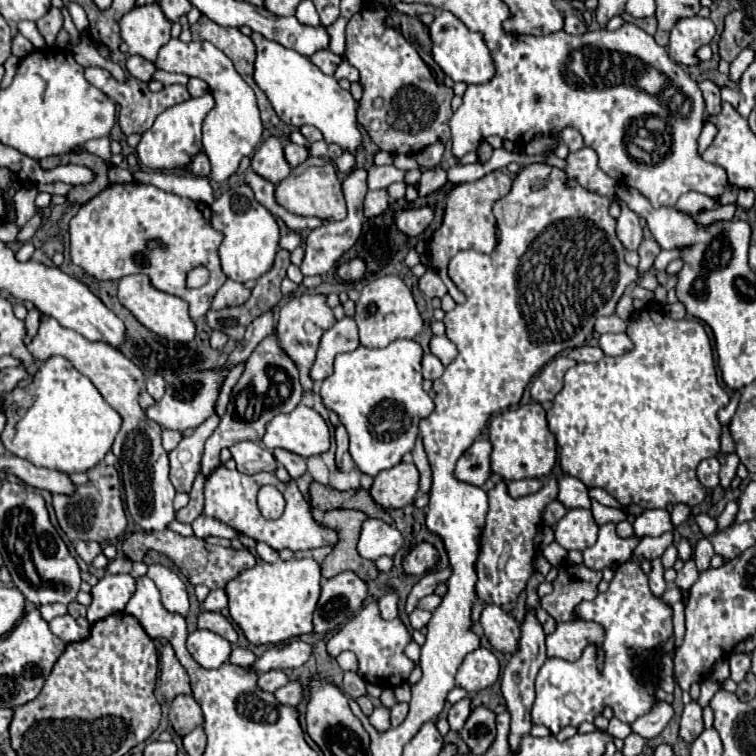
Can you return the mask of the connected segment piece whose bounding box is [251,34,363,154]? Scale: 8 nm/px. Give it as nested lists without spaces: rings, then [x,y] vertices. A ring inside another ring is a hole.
[[[251,34],[251,40],[257,46],[255,60],[255,82],[269,96],[277,116],[291,126],[315,126],[321,130],[327,144],[337,144],[345,152],[357,154],[363,150],[363,136],[357,124],[359,102],[353,100],[349,90],[341,90],[339,82],[333,76],[323,74],[307,56],[301,56],[295,50],[289,50],[277,42],[263,38],[261,34]]]

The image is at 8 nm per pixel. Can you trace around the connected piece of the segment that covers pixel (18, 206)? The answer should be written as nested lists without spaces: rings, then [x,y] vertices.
[[[21,188],[17,190],[17,194],[13,196],[13,206],[15,206],[15,224],[23,226],[27,220],[31,220],[37,212],[35,206],[35,196],[37,190],[35,188]]]

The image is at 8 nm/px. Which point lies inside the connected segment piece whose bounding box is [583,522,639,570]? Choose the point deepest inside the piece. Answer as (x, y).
(609, 550)

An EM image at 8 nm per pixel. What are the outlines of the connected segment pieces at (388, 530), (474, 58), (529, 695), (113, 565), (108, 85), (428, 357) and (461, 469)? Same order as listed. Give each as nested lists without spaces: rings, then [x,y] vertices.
[[[367,518],[361,530],[357,552],[367,560],[377,560],[379,556],[395,556],[403,546],[403,536],[395,526],[385,524],[383,520]]]
[[[441,10],[435,14],[435,20],[429,24],[429,34],[433,40],[433,60],[441,66],[441,70],[453,80],[453,82],[465,82],[465,84],[485,84],[495,76],[493,60],[489,54],[489,48],[483,42],[483,36],[477,32],[471,32],[457,16],[453,16],[447,10]]]
[[[533,610],[527,612],[525,616],[525,622],[521,626],[521,640],[519,640],[519,646],[517,646],[517,652],[511,656],[505,672],[503,672],[503,678],[501,678],[501,690],[503,690],[503,698],[505,698],[505,704],[507,704],[507,710],[511,714],[511,736],[509,736],[509,744],[513,750],[519,748],[519,740],[523,734],[527,734],[533,726],[531,722],[531,706],[533,706],[533,700],[535,700],[535,676],[541,668],[541,664],[547,660],[547,654],[545,654],[545,634],[543,634],[543,628],[541,624],[537,622]]]
[[[123,556],[123,558],[115,558],[115,560],[111,560],[109,562],[109,566],[107,566],[107,572],[111,572],[111,574],[119,574],[119,572],[131,572],[131,560],[127,558],[127,556]]]
[[[97,66],[85,68],[85,78],[93,86],[97,86],[101,92],[105,92],[113,102],[119,104],[119,124],[121,124],[123,134],[143,134],[143,132],[147,132],[153,126],[153,120],[163,110],[167,110],[169,106],[175,106],[175,104],[185,102],[185,100],[191,98],[183,84],[171,84],[171,86],[165,86],[161,92],[151,92],[145,82],[141,82],[137,78],[131,78],[131,76],[127,78],[125,84],[119,84],[119,82],[113,80],[113,76],[105,68],[97,68]]]
[[[425,354],[421,366],[423,366],[423,378],[427,378],[427,380],[441,378],[441,374],[445,370],[445,366],[441,364],[441,360],[437,356],[433,356],[433,354]]]
[[[487,438],[475,440],[471,444],[471,448],[467,448],[465,454],[459,458],[457,468],[455,468],[455,476],[461,482],[473,484],[473,486],[481,486],[491,476],[489,456],[491,456],[489,440]]]

